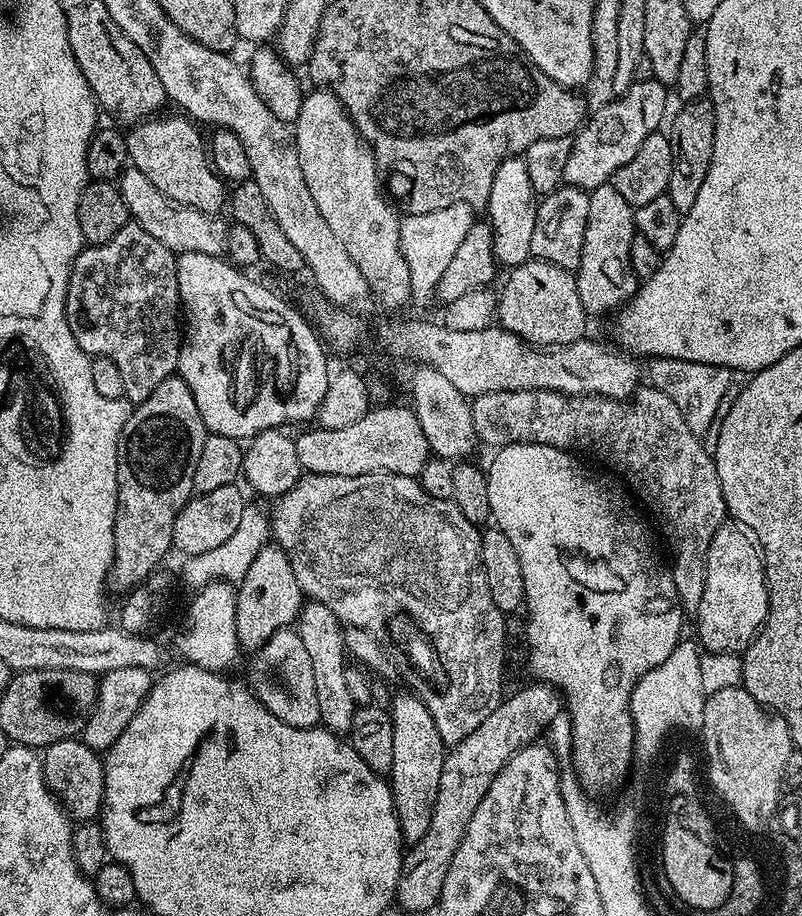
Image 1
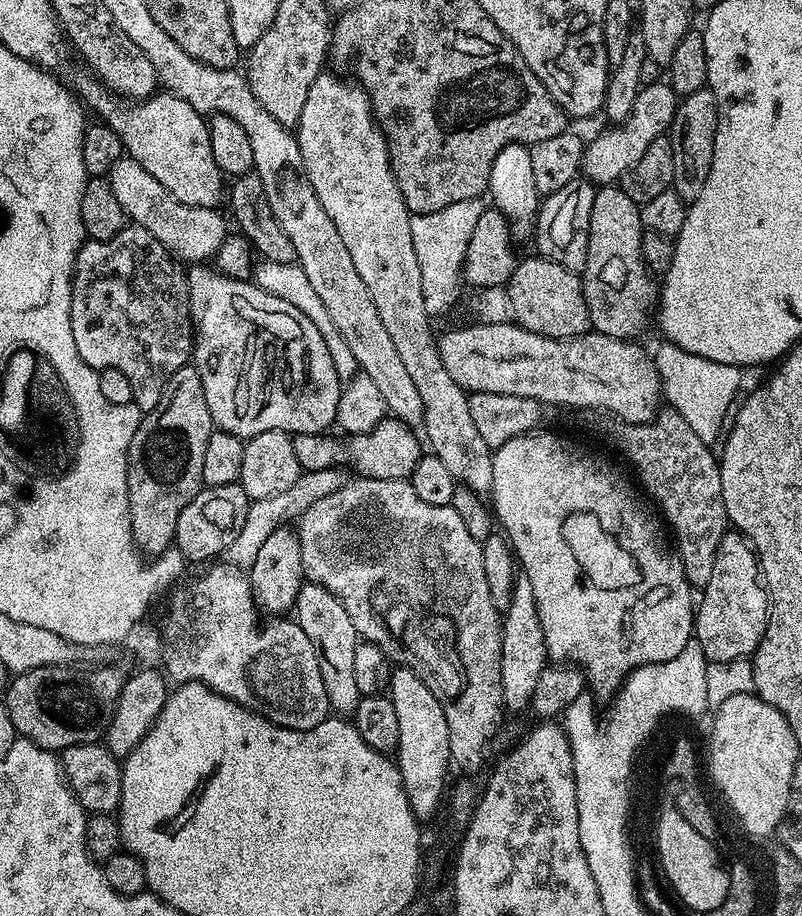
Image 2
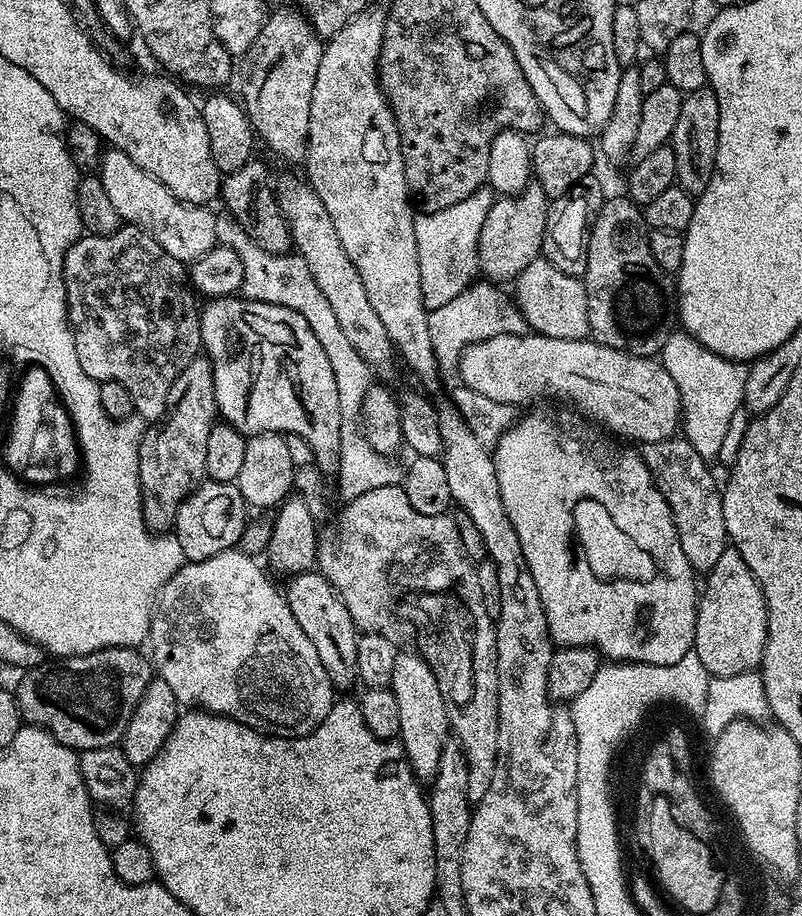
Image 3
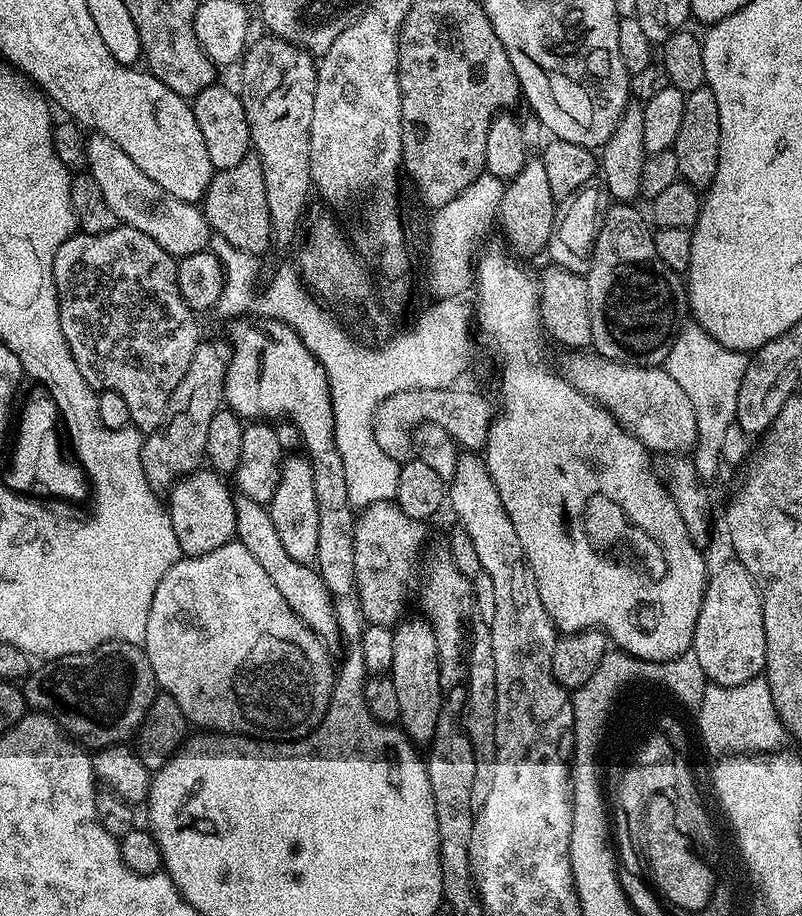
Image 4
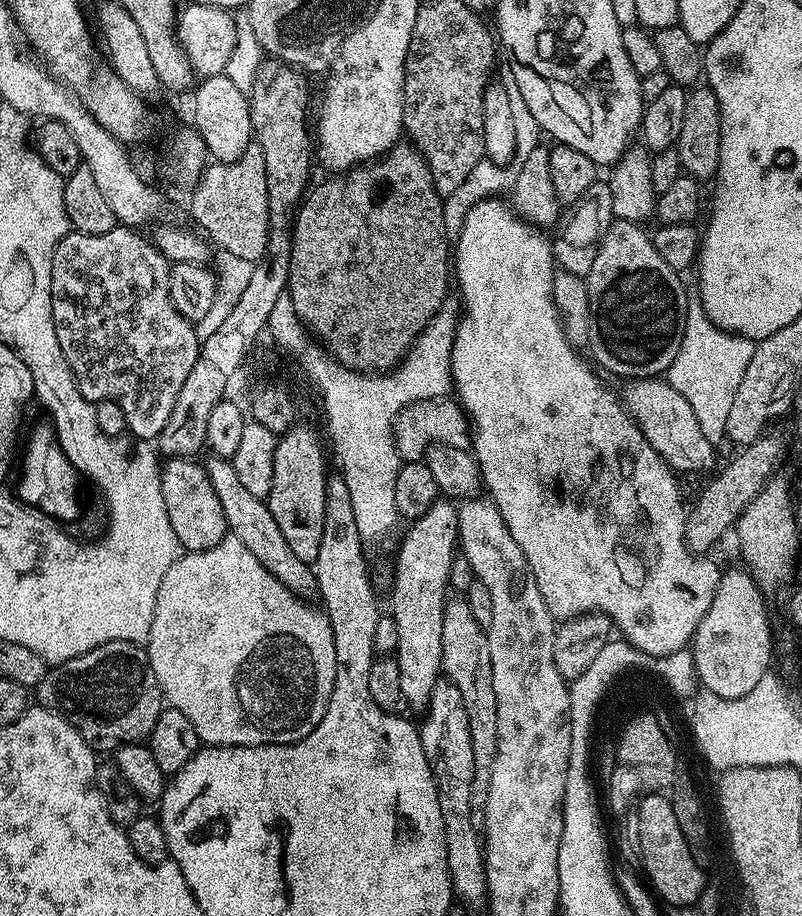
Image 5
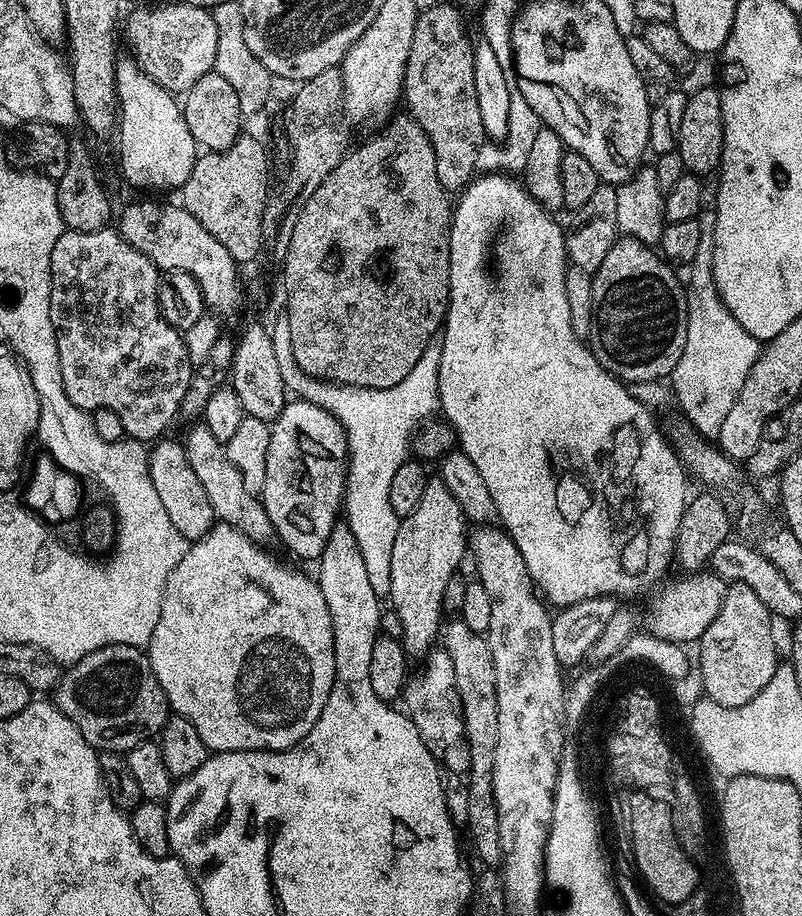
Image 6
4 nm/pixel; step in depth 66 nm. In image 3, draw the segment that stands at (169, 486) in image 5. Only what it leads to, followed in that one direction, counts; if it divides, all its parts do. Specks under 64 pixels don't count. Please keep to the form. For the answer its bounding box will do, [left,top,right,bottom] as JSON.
[174,480,250,561]

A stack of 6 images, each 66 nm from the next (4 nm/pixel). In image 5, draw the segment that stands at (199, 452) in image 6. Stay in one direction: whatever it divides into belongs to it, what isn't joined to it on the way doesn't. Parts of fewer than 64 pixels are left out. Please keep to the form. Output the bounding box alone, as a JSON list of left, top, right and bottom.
[206,455,316,598]

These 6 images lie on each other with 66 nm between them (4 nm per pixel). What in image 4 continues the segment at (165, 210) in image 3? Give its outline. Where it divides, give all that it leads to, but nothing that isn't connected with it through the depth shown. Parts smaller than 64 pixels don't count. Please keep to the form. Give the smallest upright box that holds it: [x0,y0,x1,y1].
[86,134,210,258]

